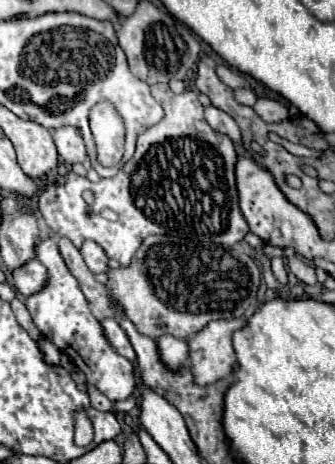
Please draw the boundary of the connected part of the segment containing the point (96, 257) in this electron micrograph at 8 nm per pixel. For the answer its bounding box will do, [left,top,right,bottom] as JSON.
[81,240,109,274]

